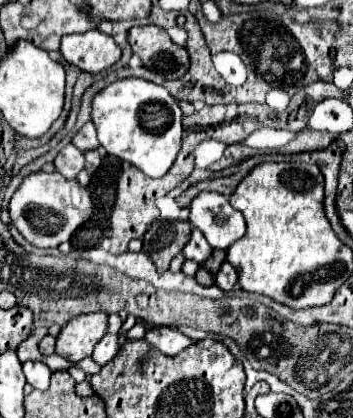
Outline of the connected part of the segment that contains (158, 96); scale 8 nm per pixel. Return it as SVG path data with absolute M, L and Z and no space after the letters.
M119 79L99 91L91 101L91 121L101 147L123 161L129 161L147 177L163 177L181 149L181 109L161 87L145 79Z

